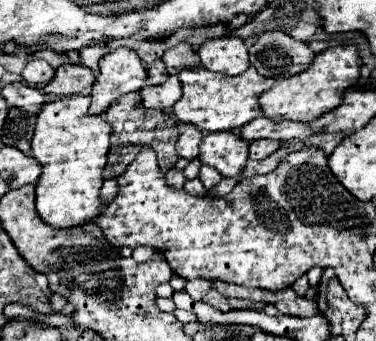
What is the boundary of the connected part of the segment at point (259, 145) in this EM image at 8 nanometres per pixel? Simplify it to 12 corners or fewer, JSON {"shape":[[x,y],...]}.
{"shape":[[251,140],[249,158],[263,160],[273,154],[281,142]]}

